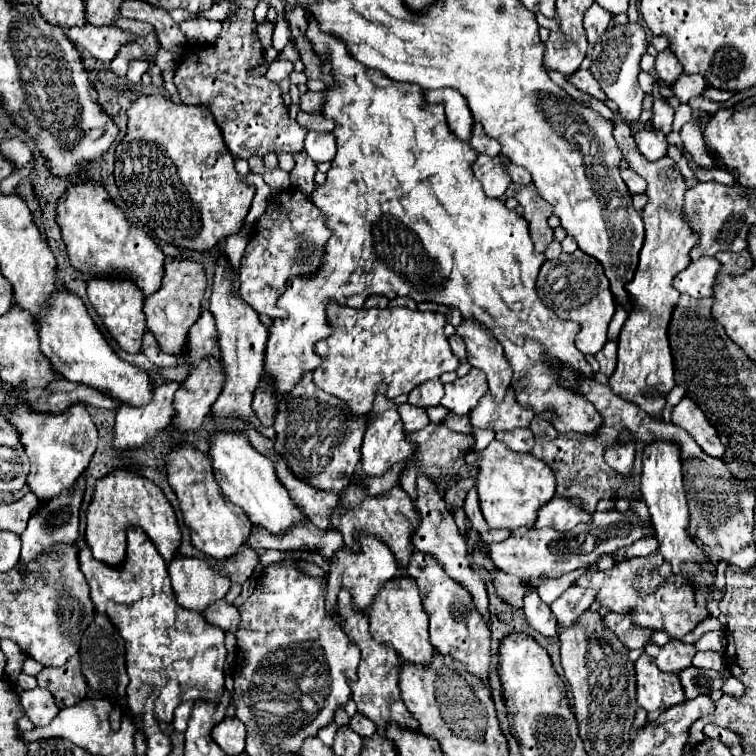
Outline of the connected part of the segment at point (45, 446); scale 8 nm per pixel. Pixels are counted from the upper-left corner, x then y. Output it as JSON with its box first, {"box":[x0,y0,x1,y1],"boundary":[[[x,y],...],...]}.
{"box":[4,404,98,500],"boundary":[[[76,404],[60,416],[40,416],[36,412],[28,412],[28,408],[20,408],[20,416],[4,418],[20,428],[20,442],[24,444],[26,456],[32,464],[28,474],[28,486],[38,496],[38,500],[50,500],[60,496],[62,492],[74,492],[78,476],[86,470],[98,446],[98,430],[86,406]]]}

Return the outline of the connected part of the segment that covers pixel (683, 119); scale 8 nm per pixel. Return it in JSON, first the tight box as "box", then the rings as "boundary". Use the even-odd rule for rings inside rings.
{"box":[672,103,692,131],"boundary":[[[681,103],[675,110],[672,130],[680,131],[682,126],[692,118],[692,109],[686,103]]]}

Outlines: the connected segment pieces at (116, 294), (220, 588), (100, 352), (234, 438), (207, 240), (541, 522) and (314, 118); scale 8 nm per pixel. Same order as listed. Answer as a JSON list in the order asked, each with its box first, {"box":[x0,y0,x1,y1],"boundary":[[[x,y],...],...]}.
[{"box":[88,280,146,354],"boundary":[[[90,280],[88,300],[118,346],[128,354],[138,354],[142,348],[142,336],[146,332],[146,320],[142,312],[144,296],[140,294],[140,288],[136,288],[136,284],[130,280]]]},{"box":[168,556,230,614],"boundary":[[[176,556],[170,562],[168,572],[178,604],[200,614],[214,602],[222,600],[230,590],[228,574],[200,558]]]},{"box":[36,292,156,406],"boundary":[[[56,292],[48,308],[44,308],[44,312],[40,312],[40,316],[36,318],[36,324],[40,332],[40,350],[50,360],[54,372],[58,372],[62,378],[78,384],[88,384],[108,394],[112,400],[130,406],[144,406],[152,400],[156,386],[150,382],[150,376],[142,368],[118,358],[112,352],[102,332],[90,318],[84,302],[72,292]]]},{"box":[210,432,308,536],"boundary":[[[214,432],[210,438],[210,458],[216,474],[216,482],[220,484],[224,496],[240,506],[252,524],[264,528],[274,536],[284,536],[296,522],[308,520],[302,508],[290,498],[286,486],[276,476],[274,464],[256,452],[242,432]]]},{"box":[116,96,254,252],"boundary":[[[140,96],[128,108],[128,130],[116,148],[116,186],[126,202],[126,218],[138,226],[156,242],[168,242],[182,250],[208,252],[222,238],[240,232],[244,218],[254,198],[254,186],[246,184],[234,168],[234,158],[224,144],[222,132],[216,126],[214,116],[204,106],[174,104],[172,100],[156,96]]]},{"box":[534,498,592,530],"boundary":[[[552,498],[548,504],[544,504],[540,510],[538,510],[538,518],[534,522],[536,528],[554,528],[554,530],[572,530],[574,526],[578,524],[588,524],[592,520],[592,516],[570,504],[566,498]]]},{"box":[296,112,334,132],"boundary":[[[298,112],[298,118],[296,122],[308,130],[314,130],[314,132],[332,132],[334,124],[332,120],[326,120],[324,116],[320,114],[306,114],[306,112]]]}]

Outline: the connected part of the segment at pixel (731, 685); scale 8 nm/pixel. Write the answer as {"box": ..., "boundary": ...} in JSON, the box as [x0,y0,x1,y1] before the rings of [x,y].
{"box":[722,676,744,698],"boundary":[[[728,676],[728,680],[722,686],[722,692],[730,694],[734,698],[740,698],[740,696],[744,696],[744,684],[740,680],[736,680],[734,676]]]}

